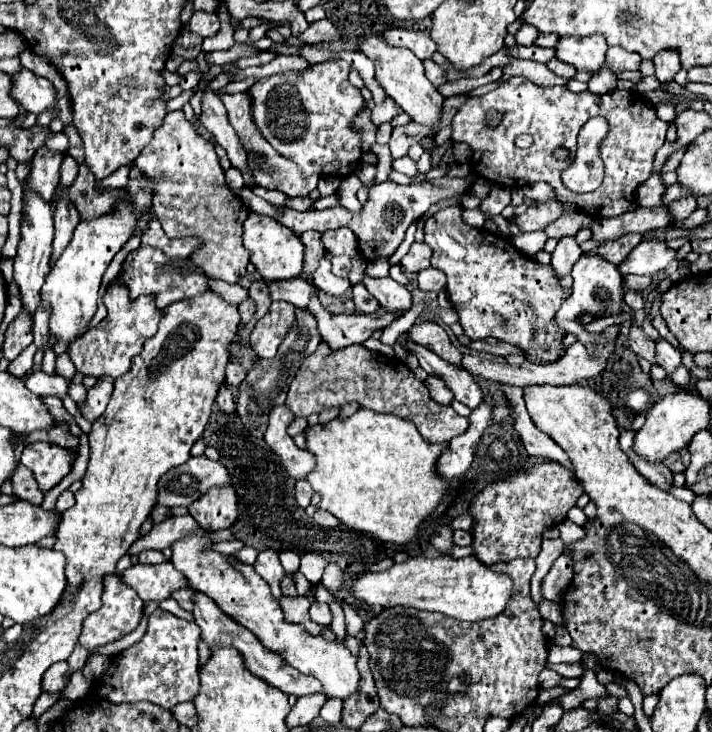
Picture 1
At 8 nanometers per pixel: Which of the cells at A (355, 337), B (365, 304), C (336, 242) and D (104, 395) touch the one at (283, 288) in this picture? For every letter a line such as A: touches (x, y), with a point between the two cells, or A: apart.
A: touches (309, 299)
B: apart
C: apart
D: apart

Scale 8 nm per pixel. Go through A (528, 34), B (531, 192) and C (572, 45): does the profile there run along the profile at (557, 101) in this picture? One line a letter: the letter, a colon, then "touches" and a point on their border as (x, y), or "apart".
A: apart
B: touches (545, 183)
C: apart

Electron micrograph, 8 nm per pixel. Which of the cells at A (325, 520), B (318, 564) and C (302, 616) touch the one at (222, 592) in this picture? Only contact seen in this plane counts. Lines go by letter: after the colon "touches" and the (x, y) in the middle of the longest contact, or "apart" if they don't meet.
A: apart
B: apart
C: touches (295, 623)

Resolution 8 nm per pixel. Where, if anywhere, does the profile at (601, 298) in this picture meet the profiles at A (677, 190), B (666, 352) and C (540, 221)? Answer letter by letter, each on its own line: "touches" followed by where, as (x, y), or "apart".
A: apart
B: apart
C: apart

